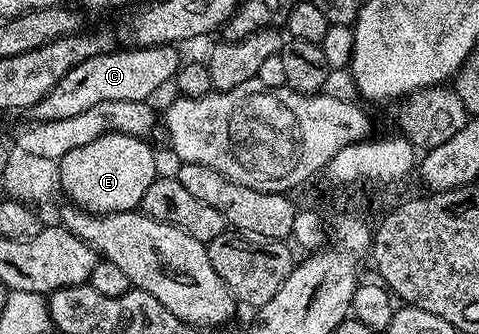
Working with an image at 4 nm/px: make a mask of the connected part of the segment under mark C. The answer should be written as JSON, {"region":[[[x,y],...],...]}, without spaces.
{"region":[[[158,44],[155,48],[122,47],[122,52],[110,50],[85,59],[73,67],[40,101],[31,114],[36,121],[58,121],[73,118],[96,103],[109,101],[148,101],[153,92],[176,77],[183,57],[176,47]]]}

